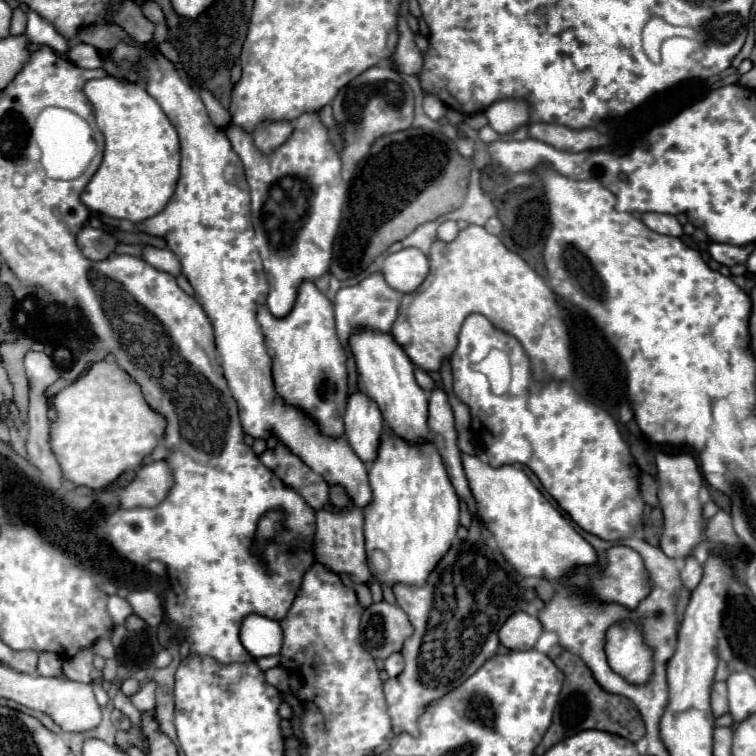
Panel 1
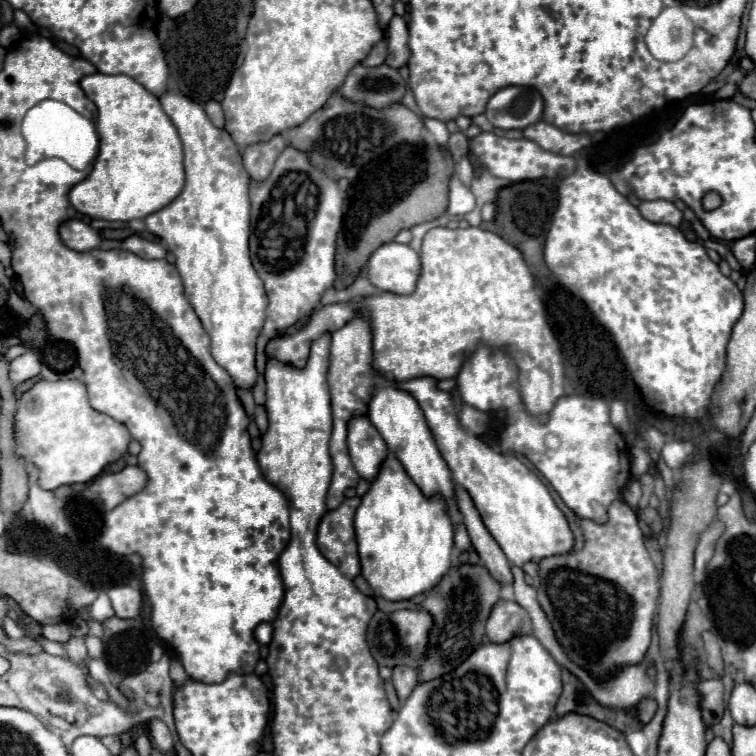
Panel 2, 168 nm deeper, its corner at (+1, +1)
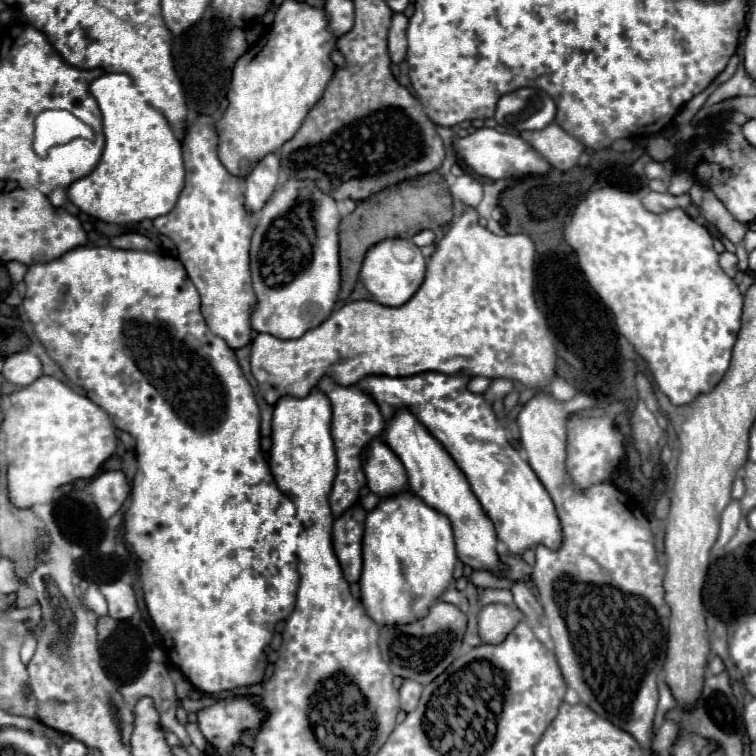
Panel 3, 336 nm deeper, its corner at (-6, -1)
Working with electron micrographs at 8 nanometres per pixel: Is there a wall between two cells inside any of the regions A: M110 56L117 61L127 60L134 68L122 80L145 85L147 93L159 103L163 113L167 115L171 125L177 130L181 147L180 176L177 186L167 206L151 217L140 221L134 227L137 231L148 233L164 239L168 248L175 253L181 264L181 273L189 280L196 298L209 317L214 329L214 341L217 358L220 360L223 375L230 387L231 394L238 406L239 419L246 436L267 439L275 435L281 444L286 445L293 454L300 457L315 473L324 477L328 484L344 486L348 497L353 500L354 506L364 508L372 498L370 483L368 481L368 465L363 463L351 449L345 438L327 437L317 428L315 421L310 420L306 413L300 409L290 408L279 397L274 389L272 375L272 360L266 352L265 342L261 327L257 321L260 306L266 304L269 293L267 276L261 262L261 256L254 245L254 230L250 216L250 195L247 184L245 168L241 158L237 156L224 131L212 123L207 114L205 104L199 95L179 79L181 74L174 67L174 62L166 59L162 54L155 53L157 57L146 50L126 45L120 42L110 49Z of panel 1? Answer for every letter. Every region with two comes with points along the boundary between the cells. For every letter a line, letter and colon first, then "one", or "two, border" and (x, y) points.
A: one

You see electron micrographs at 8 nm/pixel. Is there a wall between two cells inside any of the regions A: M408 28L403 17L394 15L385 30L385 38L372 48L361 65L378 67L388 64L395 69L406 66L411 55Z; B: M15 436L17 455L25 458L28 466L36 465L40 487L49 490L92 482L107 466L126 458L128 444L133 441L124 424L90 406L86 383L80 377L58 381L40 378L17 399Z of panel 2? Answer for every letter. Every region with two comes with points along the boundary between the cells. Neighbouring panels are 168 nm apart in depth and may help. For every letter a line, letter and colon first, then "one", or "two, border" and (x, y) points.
A: two, border (385, 37), (387, 52), (384, 60), (385, 63)
B: one

